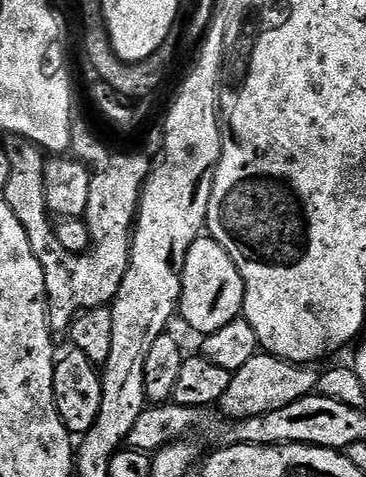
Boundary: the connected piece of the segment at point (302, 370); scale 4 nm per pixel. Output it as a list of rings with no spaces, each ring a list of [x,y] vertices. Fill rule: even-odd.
[[[257,353],[241,369],[234,372],[221,400],[222,414],[232,420],[257,417],[261,413],[273,413],[273,409],[285,409],[301,397],[312,394],[319,386],[320,372],[302,363],[290,363],[276,355]]]

